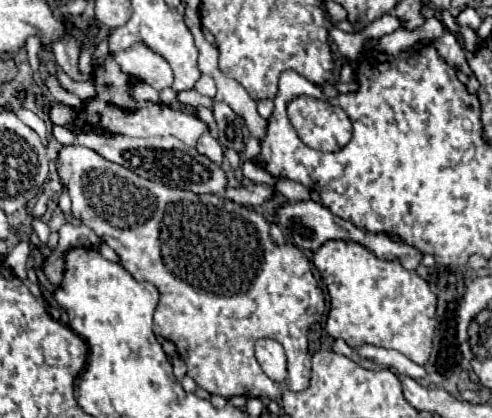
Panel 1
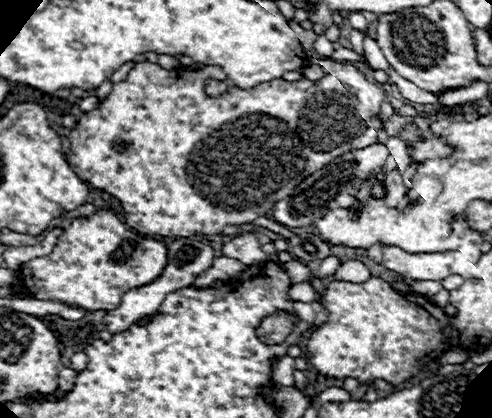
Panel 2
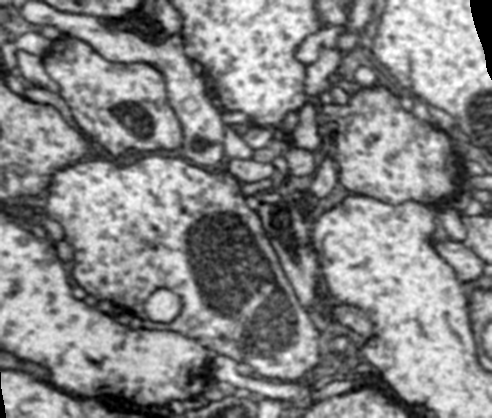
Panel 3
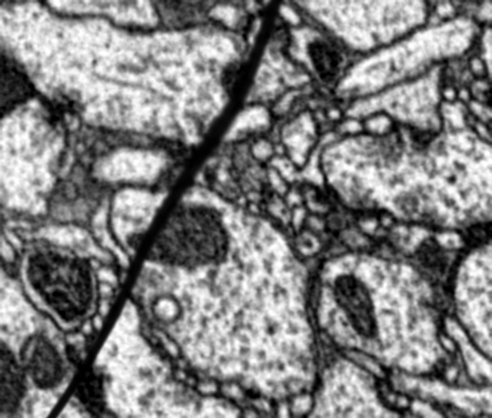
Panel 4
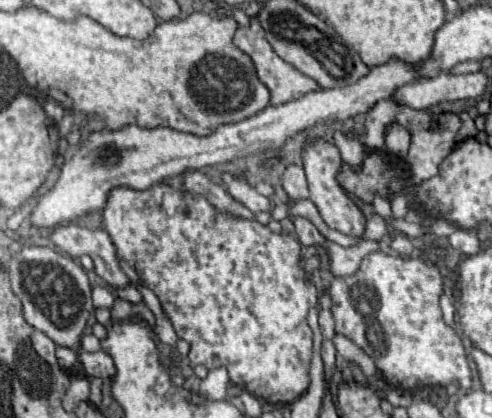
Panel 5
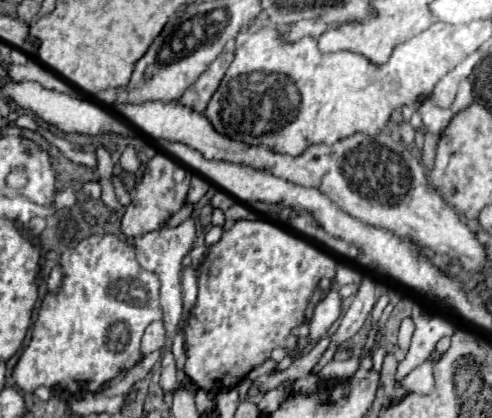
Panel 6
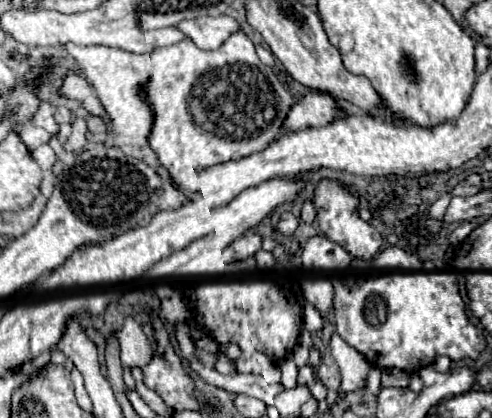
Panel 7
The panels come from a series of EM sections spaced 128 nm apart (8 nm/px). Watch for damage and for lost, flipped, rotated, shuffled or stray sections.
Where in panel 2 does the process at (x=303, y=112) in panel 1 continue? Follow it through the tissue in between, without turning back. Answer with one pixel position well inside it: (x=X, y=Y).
(x=273, y=328)

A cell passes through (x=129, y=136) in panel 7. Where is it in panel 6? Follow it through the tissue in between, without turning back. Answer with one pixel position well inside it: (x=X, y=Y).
(x=404, y=14)

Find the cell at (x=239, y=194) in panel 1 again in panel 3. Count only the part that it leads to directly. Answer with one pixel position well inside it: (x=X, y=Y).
(x=246, y=170)

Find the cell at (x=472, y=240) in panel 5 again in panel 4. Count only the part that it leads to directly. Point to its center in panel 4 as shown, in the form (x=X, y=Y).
(x=451, y=241)

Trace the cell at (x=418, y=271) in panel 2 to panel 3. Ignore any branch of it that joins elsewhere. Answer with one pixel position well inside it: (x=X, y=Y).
(x=467, y=266)

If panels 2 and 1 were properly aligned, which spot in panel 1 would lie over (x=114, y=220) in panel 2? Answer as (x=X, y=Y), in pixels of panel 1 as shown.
(x=328, y=316)

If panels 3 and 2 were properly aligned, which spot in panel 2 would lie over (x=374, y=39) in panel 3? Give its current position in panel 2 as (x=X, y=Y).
(x=304, y=417)

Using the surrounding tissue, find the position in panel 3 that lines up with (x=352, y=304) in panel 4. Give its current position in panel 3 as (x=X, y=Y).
(x=126, y=117)

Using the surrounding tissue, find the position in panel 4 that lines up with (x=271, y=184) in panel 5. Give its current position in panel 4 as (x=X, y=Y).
(x=254, y=177)

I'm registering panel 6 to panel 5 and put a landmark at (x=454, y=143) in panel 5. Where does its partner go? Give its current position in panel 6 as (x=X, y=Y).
(x=45, y=128)

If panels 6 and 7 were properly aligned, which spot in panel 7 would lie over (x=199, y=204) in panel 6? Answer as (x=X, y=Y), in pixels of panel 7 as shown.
(x=297, y=215)

